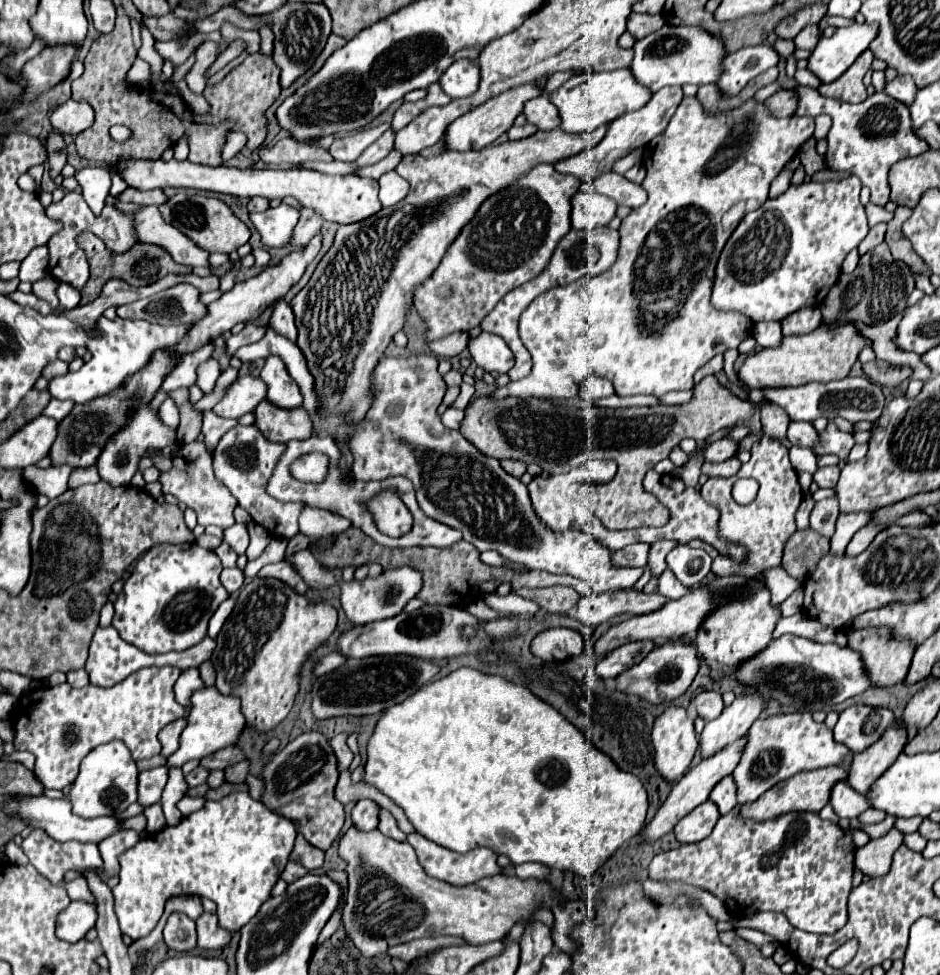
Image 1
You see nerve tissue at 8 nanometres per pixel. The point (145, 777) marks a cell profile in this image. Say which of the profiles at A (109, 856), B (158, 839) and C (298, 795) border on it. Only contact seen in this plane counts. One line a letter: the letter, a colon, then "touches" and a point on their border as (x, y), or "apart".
A: apart
B: apart
C: apart

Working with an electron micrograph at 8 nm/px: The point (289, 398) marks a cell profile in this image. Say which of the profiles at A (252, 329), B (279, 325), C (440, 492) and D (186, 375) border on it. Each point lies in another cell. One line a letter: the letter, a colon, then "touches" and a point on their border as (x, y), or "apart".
A: apart
B: apart
C: touches (290, 375)
D: apart

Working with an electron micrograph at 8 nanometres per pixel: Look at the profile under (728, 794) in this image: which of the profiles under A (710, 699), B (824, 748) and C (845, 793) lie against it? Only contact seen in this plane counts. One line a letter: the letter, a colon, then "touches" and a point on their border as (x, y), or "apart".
A: apart
B: touches (735, 786)
C: apart

